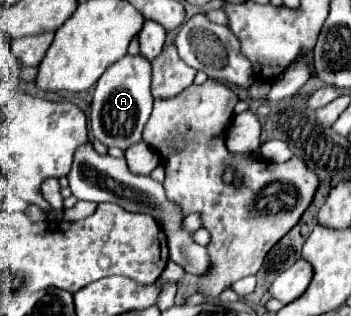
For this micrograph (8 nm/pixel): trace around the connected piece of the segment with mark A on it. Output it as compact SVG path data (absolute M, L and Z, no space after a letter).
M124 55L120 61L112 63L104 71L94 89L90 115L94 137L100 139L104 145L112 145L122 151L140 143L144 125L152 111L152 101L154 97L150 93L150 63L142 59L142 55Z

